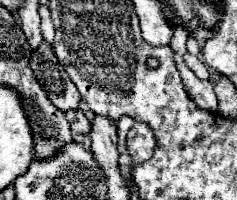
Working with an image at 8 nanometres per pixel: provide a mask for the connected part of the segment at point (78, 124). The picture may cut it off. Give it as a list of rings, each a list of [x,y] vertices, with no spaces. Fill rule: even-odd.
[[[70,110],[70,112],[66,112],[66,118],[70,120],[72,132],[82,134],[82,136],[88,136],[88,132],[90,132],[90,122],[88,122],[88,118],[82,114],[82,110]]]

